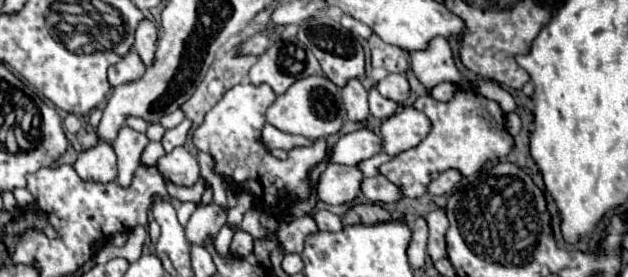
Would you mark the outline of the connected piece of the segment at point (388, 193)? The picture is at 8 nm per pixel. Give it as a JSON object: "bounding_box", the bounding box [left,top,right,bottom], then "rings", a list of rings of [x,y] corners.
{"bounding_box":[361,175,399,203],"rings":[[[383,175],[361,181],[361,193],[373,203],[393,203],[399,199],[399,189]]]}

